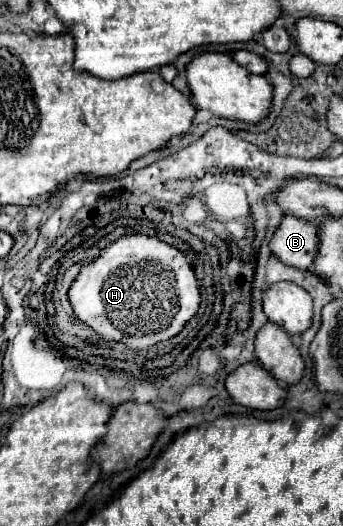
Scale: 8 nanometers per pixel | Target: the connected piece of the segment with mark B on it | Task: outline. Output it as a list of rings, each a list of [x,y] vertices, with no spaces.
[[[285,215],[271,239],[273,255],[297,269],[309,269],[319,249],[319,231],[311,221]]]

